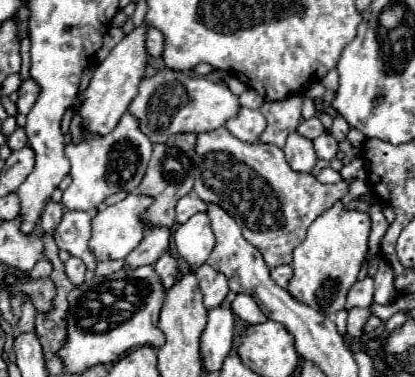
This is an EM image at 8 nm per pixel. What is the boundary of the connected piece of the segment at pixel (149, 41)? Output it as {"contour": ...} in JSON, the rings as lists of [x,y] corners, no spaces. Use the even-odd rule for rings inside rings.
{"contour":[[[150,29],[148,37],[146,37],[146,49],[152,57],[162,57],[162,53],[164,53],[164,33],[160,33],[158,29]]]}

